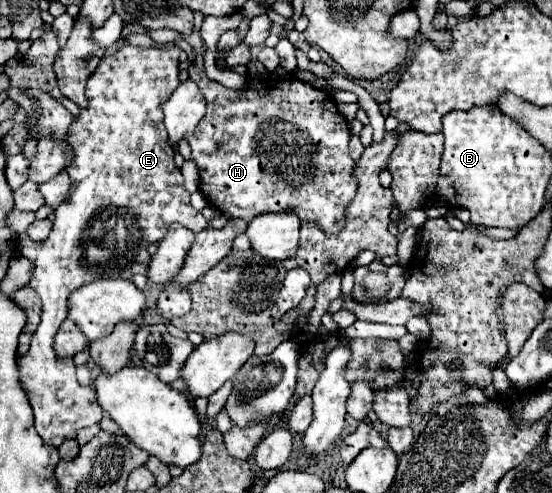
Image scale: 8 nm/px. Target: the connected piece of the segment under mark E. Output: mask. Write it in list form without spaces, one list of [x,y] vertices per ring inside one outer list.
[[[125,45],[117,53],[101,59],[97,71],[87,81],[85,93],[89,99],[89,109],[81,109],[81,115],[73,121],[67,137],[75,151],[75,159],[65,169],[71,177],[71,189],[67,201],[55,209],[53,231],[45,241],[33,241],[26,232],[16,239],[17,250],[35,263],[31,287],[37,291],[43,303],[41,323],[33,333],[29,353],[19,361],[19,371],[35,413],[35,431],[45,443],[53,447],[59,447],[67,439],[75,439],[79,429],[97,423],[103,413],[103,409],[97,405],[93,387],[79,385],[73,357],[59,357],[55,353],[55,335],[69,313],[69,295],[91,279],[131,279],[137,273],[147,273],[147,263],[151,259],[147,255],[147,247],[151,243],[159,243],[173,223],[181,223],[193,233],[199,233],[207,227],[205,217],[191,207],[191,195],[183,187],[183,175],[173,163],[173,149],[163,127],[161,103],[165,103],[179,85],[179,53],[181,47],[143,49],[137,45]]]

